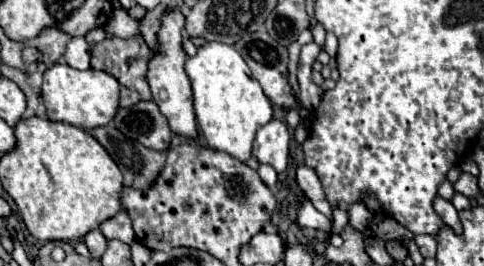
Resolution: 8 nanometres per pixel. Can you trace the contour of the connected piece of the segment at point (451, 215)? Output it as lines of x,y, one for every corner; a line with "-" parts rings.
437,195
435,201
433,201
433,207
435,207
437,215
443,219
445,225
453,227
455,233
461,233
461,223
459,223
459,217
457,217
457,209
451,205
451,201

